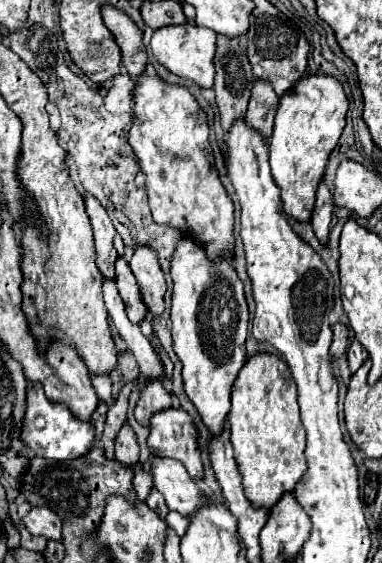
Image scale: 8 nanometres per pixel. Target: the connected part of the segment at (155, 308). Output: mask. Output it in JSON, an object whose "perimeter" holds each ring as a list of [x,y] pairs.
{"perimeter":[[[137,246],[133,252],[133,258],[129,262],[137,284],[141,288],[143,300],[149,308],[151,314],[161,314],[165,304],[163,304],[163,294],[165,294],[165,276],[159,266],[157,254],[147,248],[147,246]]]}

